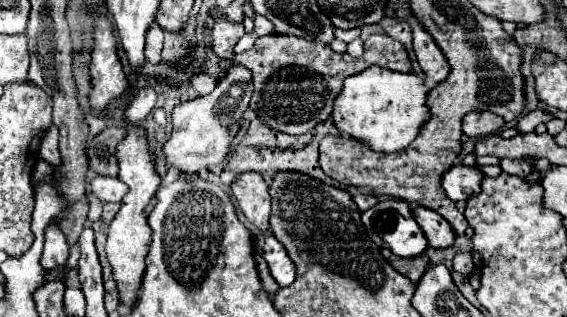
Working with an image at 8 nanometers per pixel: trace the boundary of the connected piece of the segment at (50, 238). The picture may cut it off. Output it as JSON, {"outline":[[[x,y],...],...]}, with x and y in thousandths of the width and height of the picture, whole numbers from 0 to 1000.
{"outline":[[[92,703],[79,726],[79,789],[76,789],[76,808],[72,808],[72,839],[79,852],[115,839],[118,808],[122,808],[122,782],[118,782],[115,744],[104,726],[102,707]]]}

